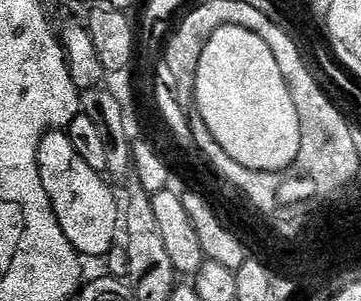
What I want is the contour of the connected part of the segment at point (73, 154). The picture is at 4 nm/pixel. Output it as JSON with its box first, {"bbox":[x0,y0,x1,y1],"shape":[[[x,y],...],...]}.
{"bbox":[37,128,121,259],"shape":[[[63,128],[53,129],[43,137],[37,152],[37,164],[49,204],[53,204],[57,224],[61,224],[61,232],[65,232],[69,244],[73,244],[84,259],[105,257],[115,242],[115,233],[118,235],[121,230],[121,206],[115,203],[112,183],[77,156],[77,148],[73,148],[73,140],[69,140]]]}

